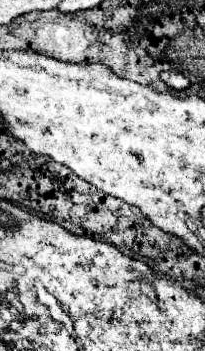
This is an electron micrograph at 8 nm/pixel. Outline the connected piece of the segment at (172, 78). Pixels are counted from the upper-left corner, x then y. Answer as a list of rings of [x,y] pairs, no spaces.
[[[175,71],[161,73],[161,79],[163,79],[163,83],[167,83],[175,91],[183,91],[183,89],[189,87],[189,79],[185,75],[181,75],[181,73],[175,73]]]

